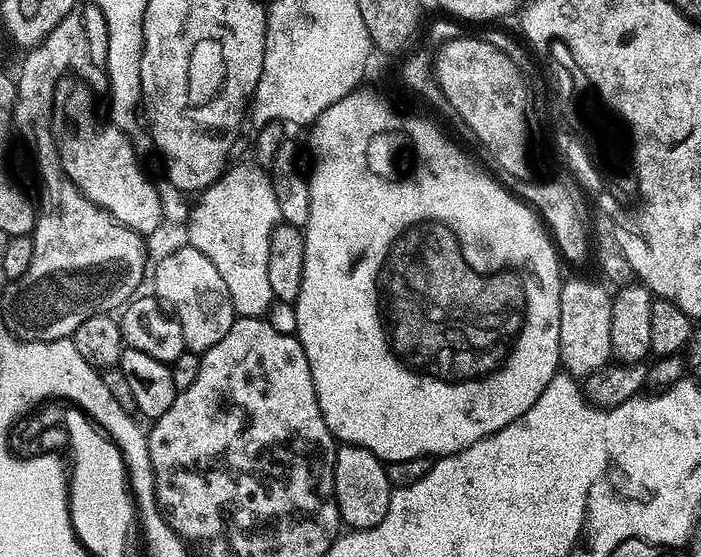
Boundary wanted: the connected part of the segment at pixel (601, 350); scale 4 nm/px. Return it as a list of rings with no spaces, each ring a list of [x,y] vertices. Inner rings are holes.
[[[565,279],[560,285],[560,363],[563,371],[577,378],[588,376],[613,359],[610,346],[612,297],[609,289],[603,283],[600,284],[592,280]]]

